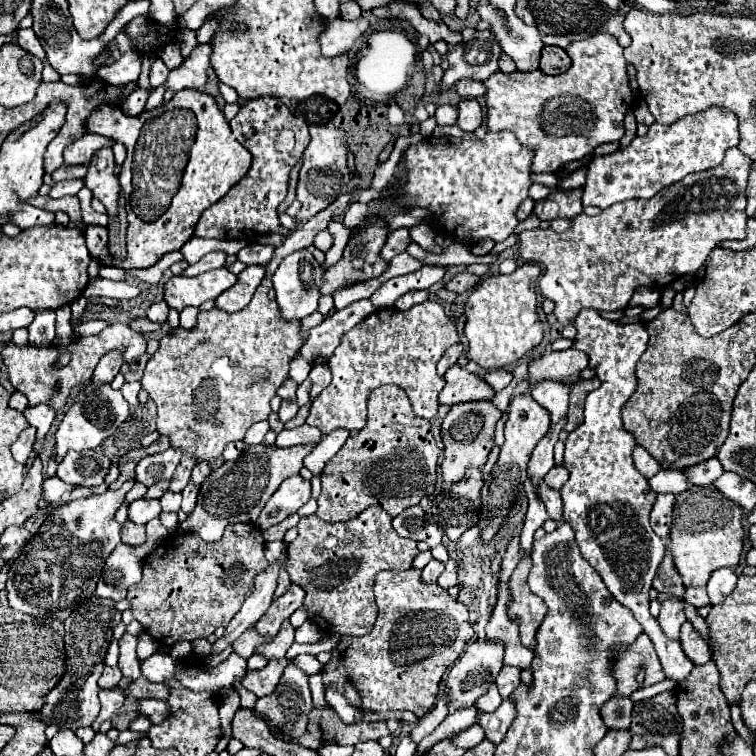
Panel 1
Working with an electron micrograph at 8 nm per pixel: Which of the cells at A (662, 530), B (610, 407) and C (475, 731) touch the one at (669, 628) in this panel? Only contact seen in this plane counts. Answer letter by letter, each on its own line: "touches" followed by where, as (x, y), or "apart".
A: apart
B: touches (664, 632)
C: apart

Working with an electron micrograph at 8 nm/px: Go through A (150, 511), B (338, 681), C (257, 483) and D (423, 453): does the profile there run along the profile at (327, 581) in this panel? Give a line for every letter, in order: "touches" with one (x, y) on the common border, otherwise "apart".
A: apart
B: touches (375, 601)
C: apart
D: touches (355, 516)

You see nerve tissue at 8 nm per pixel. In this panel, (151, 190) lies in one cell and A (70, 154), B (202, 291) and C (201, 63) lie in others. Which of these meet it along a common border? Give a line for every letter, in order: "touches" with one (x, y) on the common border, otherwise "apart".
A: touches (100, 134)
B: apart
C: touches (189, 87)

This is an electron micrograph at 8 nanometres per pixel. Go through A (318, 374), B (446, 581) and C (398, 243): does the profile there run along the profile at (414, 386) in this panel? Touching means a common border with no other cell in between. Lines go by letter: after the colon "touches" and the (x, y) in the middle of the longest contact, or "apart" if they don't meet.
A: touches (327, 385)
B: apart
C: apart

